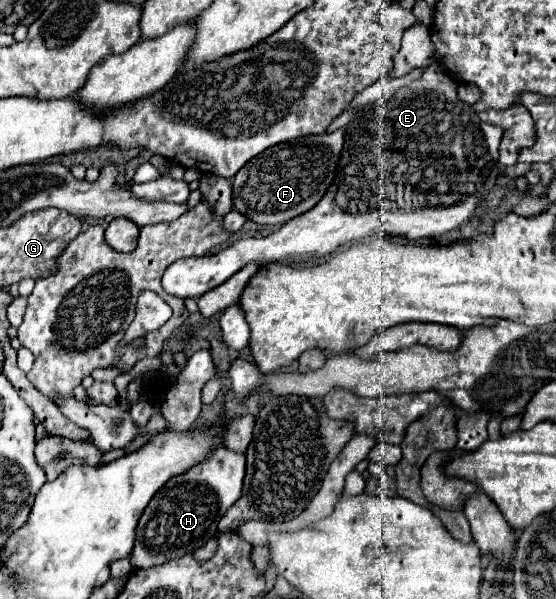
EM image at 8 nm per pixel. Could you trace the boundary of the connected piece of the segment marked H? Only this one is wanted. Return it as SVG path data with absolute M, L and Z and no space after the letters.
M220 446L198 466L170 478L154 494L138 522L136 544L128 556L130 564L134 568L152 568L182 558L184 554L192 554L194 550L204 546L214 536L218 520L242 496L245 468L244 454Z

